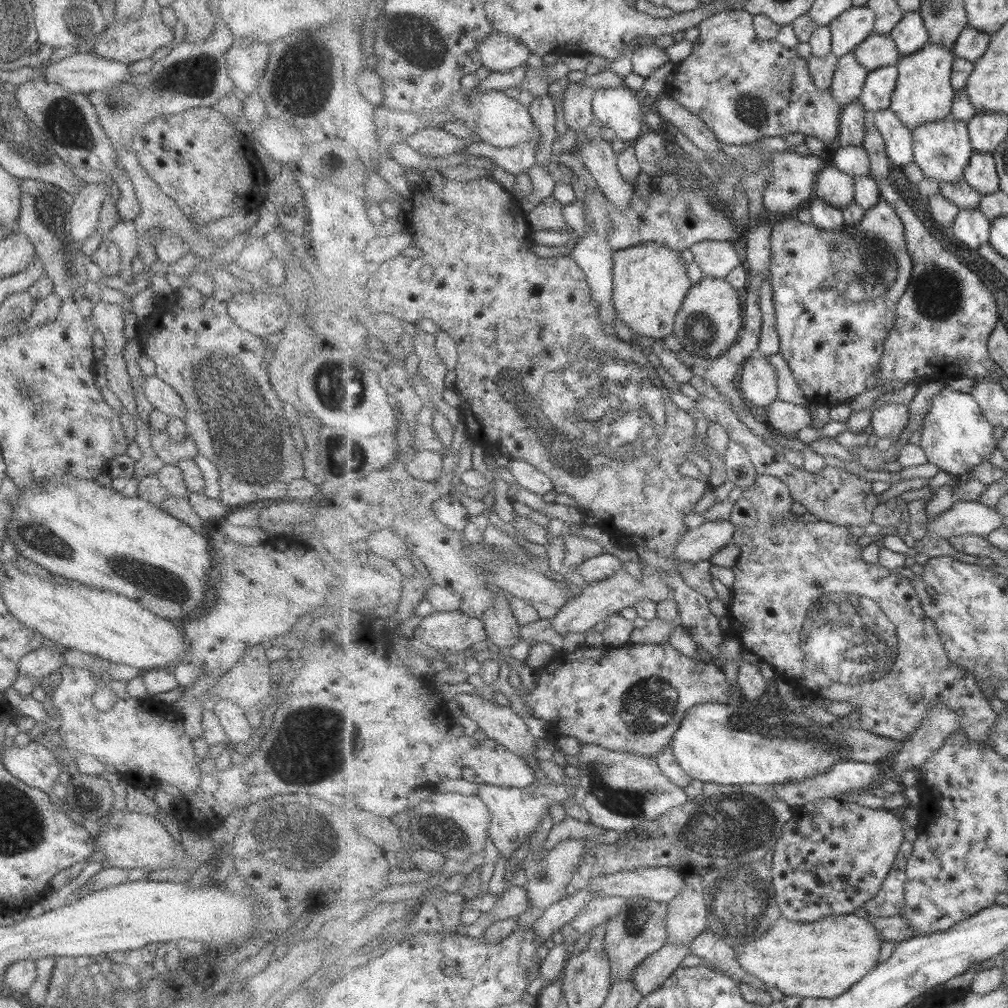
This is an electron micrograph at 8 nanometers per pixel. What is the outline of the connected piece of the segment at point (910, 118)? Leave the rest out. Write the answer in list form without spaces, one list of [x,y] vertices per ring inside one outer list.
[[[930,43],[923,50],[919,50],[919,53],[900,58],[896,65],[900,76],[890,109],[912,130],[925,123],[949,118],[954,110],[957,94],[952,85],[955,58],[954,50]]]

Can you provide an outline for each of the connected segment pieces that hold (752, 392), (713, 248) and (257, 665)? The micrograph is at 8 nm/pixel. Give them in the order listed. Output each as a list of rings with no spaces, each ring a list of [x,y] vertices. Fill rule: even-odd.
[[[755,354],[744,362],[739,378],[740,390],[747,401],[767,408],[777,399],[777,370],[768,357]]]
[[[731,241],[696,242],[691,251],[705,277],[725,278],[737,264],[742,264]]]
[[[267,644],[248,646],[243,656],[218,680],[213,692],[219,699],[229,699],[247,709],[257,705],[269,694],[269,660],[265,656]]]

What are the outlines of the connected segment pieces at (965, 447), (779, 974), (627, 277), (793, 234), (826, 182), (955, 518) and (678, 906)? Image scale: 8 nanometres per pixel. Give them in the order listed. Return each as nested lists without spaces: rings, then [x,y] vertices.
[[[944,384],[932,398],[930,409],[924,416],[920,446],[931,463],[946,473],[959,476],[989,460],[993,450],[998,448],[998,443],[993,443],[993,430],[993,423],[971,393],[953,390]]]
[[[854,912],[846,915],[833,915],[820,918],[813,922],[795,922],[779,917],[773,926],[755,942],[744,944],[736,948],[738,962],[743,970],[751,976],[756,976],[768,986],[776,987],[785,996],[802,996],[802,998],[835,999],[848,991],[851,987],[869,974],[877,958],[881,954],[882,935],[869,918],[856,915]]]
[[[646,242],[615,251],[614,307],[617,317],[632,330],[636,337],[655,340],[674,333],[677,313],[694,284],[687,272],[687,263],[679,251],[660,242]]]
[[[882,201],[866,210],[866,216],[860,220],[858,225],[851,228],[845,224],[843,228],[837,230],[825,230],[815,224],[808,225],[797,218],[791,218],[786,221],[775,223],[772,227],[772,245],[769,275],[771,276],[772,287],[774,290],[774,305],[776,308],[777,331],[781,339],[782,358],[789,364],[795,382],[800,390],[805,394],[807,402],[813,405],[826,406],[828,409],[851,404],[855,396],[876,388],[880,384],[880,378],[875,374],[878,369],[884,350],[886,349],[887,339],[890,337],[892,329],[896,326],[895,321],[898,318],[898,304],[902,296],[907,292],[914,273],[914,258],[908,249],[906,237],[906,226],[898,211],[890,205],[888,201]]]
[[[827,167],[817,176],[815,186],[816,196],[828,205],[844,209],[855,201],[854,178],[839,170],[838,167]]]
[[[956,500],[949,510],[929,519],[927,535],[935,539],[949,539],[962,535],[987,538],[995,530],[1003,530],[1003,516],[979,501]]]
[[[697,874],[685,876],[683,888],[669,900],[669,912],[665,918],[669,943],[689,945],[707,930],[709,910],[702,881]]]

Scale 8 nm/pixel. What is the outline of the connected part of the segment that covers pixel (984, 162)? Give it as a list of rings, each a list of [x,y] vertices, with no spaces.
[[[975,152],[970,161],[970,165],[966,168],[964,181],[982,195],[1001,190],[998,168],[992,153]]]

